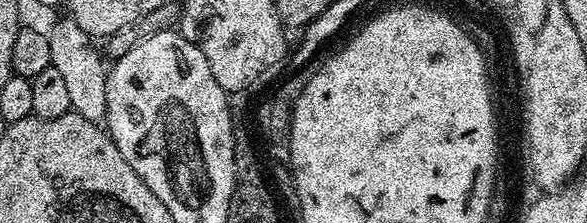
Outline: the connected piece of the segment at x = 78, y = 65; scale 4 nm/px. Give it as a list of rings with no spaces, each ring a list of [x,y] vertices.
[[[70,17],[58,20],[48,29],[47,36],[52,67],[65,80],[72,110],[87,120],[103,122],[106,111],[107,66],[101,52],[93,45],[93,38]]]

